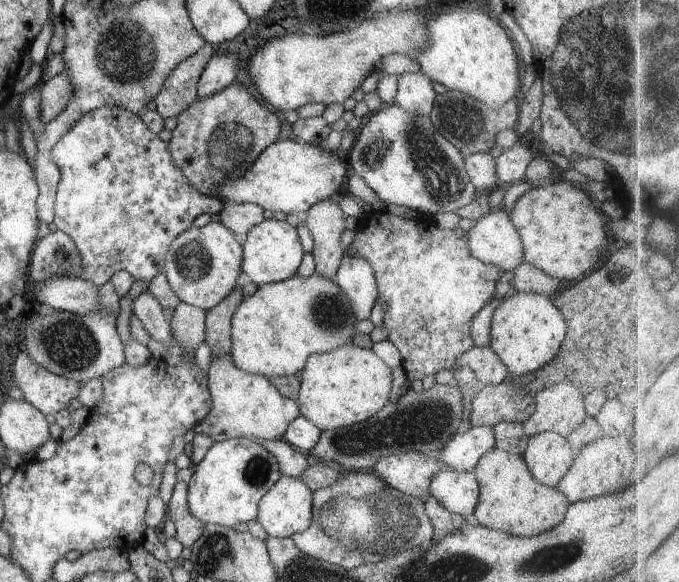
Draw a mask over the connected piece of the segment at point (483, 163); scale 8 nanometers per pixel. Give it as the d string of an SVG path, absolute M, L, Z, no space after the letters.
M489 153L466 154L464 164L470 183L477 193L490 193L500 185L496 176L495 159Z

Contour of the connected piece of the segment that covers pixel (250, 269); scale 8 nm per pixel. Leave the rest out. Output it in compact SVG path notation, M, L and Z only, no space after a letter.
M264 220L248 230L246 242L242 246L242 275L258 287L287 280L297 274L305 255L298 232L286 221Z

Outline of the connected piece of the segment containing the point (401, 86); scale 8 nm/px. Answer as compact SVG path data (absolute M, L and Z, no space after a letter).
M407 72L398 76L395 105L406 112L429 116L434 108L435 92L430 78L421 72Z

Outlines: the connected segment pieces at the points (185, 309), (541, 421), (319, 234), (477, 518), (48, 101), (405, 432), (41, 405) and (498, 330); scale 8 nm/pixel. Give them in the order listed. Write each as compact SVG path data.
M180 303L171 316L172 334L176 336L176 340L180 342L180 346L190 352L198 349L198 346L204 342L205 332L205 317L206 311L200 308Z
M576 384L550 386L534 395L534 400L534 413L523 423L524 434L529 438L542 432L554 432L566 438L584 422L584 396Z
M327 200L314 204L303 219L313 240L311 253L316 261L315 273L332 280L346 248L340 242L342 233L346 231L346 217L338 204Z
M492 448L482 456L473 474L480 484L480 492L472 520L485 528L532 537L558 526L570 508L570 500L558 488L549 488L532 476L522 455Z
M62 72L50 78L42 86L40 93L40 120L42 124L47 124L60 114L62 108L66 108L66 104L74 96L74 86L70 86L66 72Z
M434 384L430 390L414 392L406 388L398 402L388 402L369 420L354 426L324 431L309 453L315 458L335 462L345 471L372 471L382 456L402 452L433 455L454 437L462 424L462 394L457 388Z
M24 350L18 351L12 364L12 380L22 391L24 401L45 416L55 415L77 398L82 382L66 380L36 364Z
M519 291L494 311L489 348L498 354L511 376L523 376L549 364L560 352L566 334L564 316L554 306L553 297Z

